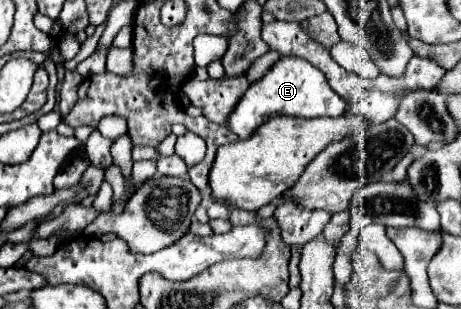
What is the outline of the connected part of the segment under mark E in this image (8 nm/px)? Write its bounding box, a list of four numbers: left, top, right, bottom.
[226,56,346,138]

